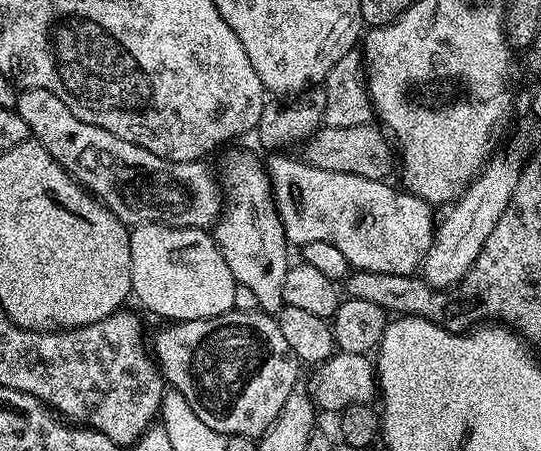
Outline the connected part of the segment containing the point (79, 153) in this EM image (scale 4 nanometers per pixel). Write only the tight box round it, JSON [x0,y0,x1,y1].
[18,89,224,229]

